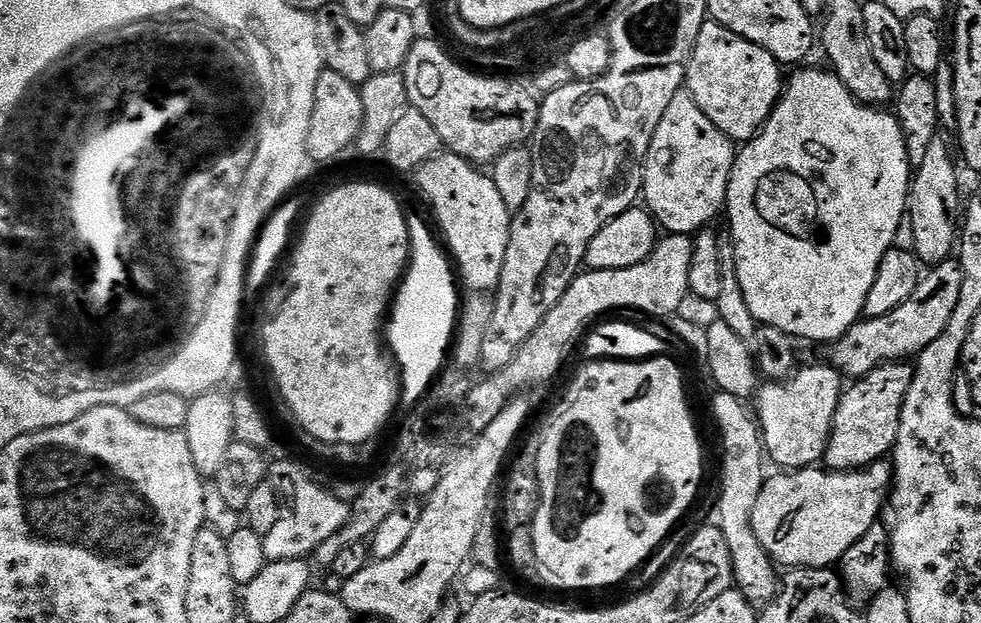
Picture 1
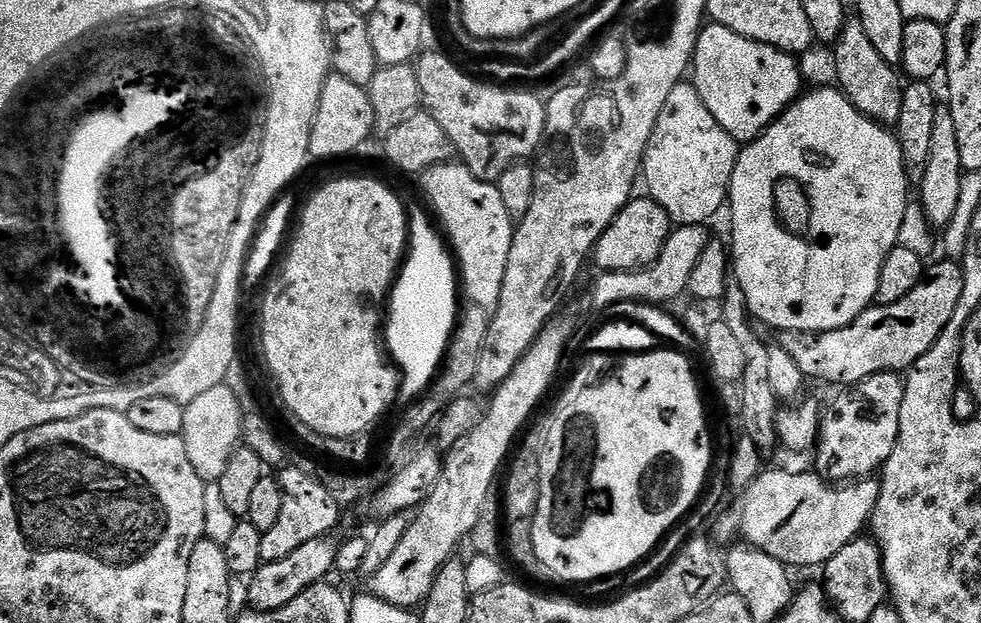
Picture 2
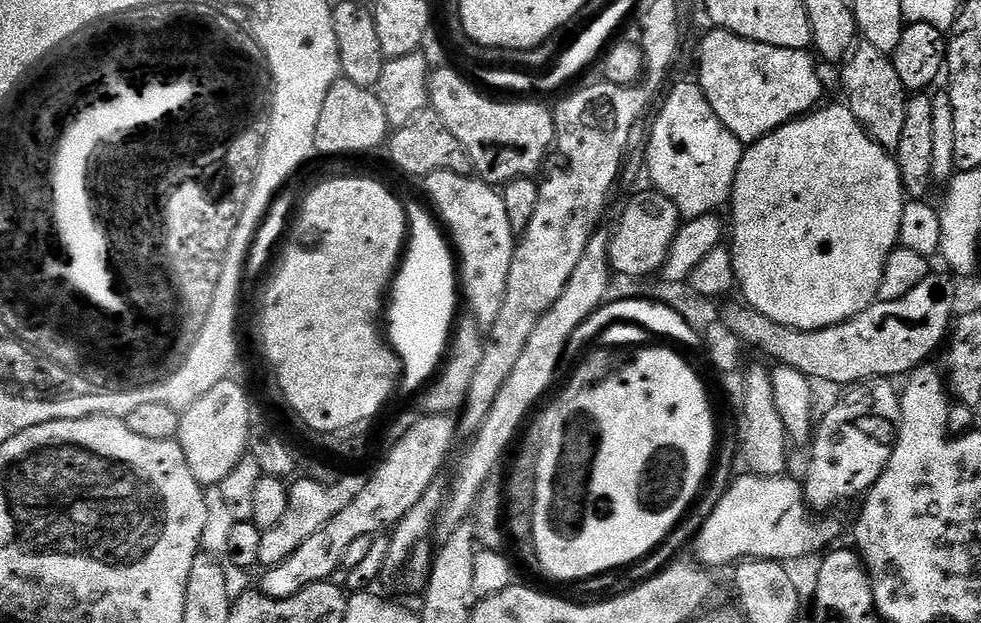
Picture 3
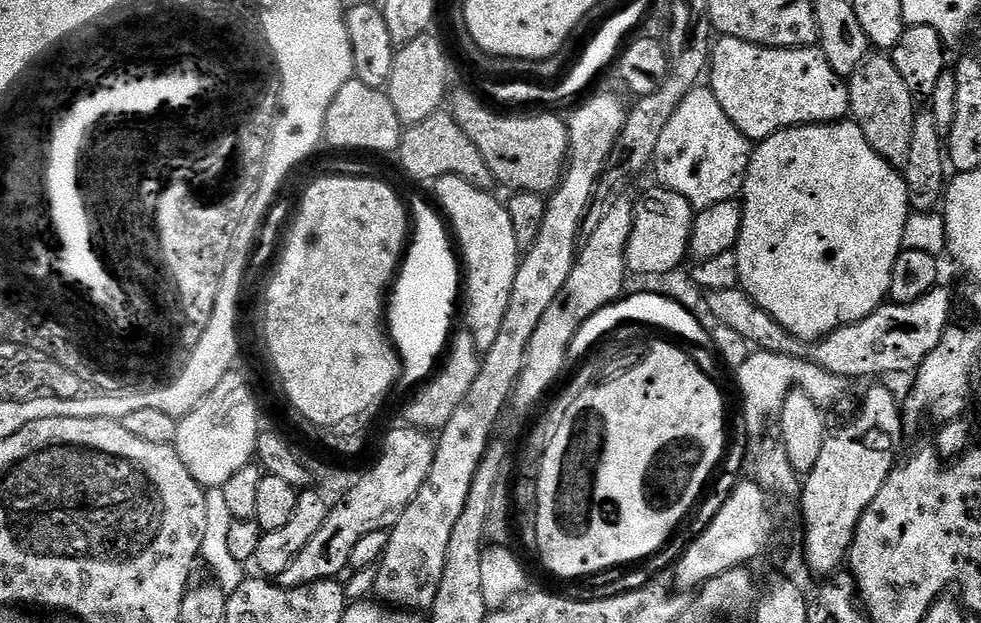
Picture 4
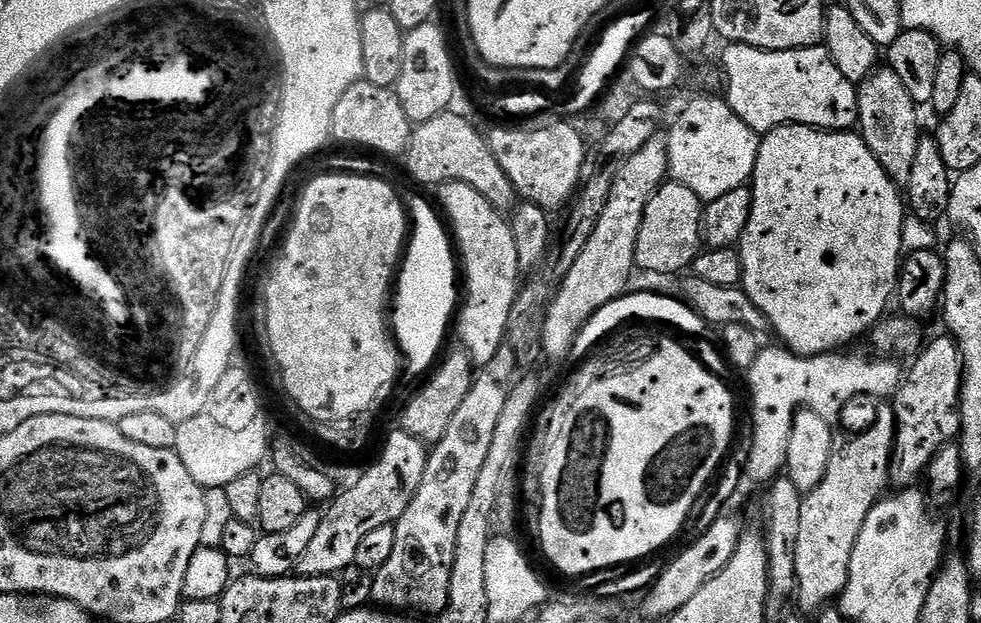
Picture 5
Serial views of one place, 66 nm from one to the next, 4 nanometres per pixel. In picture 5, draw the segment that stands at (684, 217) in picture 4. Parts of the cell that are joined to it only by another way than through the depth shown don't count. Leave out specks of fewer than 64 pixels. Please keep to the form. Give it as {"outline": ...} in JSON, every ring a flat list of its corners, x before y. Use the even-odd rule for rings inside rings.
{"outline":[[665,182,650,198,642,214,642,226,636,243,636,267,642,273,653,272,656,276,672,276,675,272,691,269,692,263,702,251,705,205,686,186]]}

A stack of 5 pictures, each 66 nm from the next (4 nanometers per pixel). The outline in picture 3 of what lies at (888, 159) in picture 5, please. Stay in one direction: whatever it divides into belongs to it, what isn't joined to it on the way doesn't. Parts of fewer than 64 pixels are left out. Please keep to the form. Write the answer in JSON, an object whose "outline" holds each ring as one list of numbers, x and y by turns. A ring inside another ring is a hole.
{"outline":[[861,43,852,49,842,65,840,80,844,83,846,106,858,118,858,122,868,131,868,137,882,147,895,150,902,142,902,130,906,127,906,106,910,99,907,88,902,86,902,78,898,78,898,70,894,70,891,55,882,50,874,50,874,46]]}

